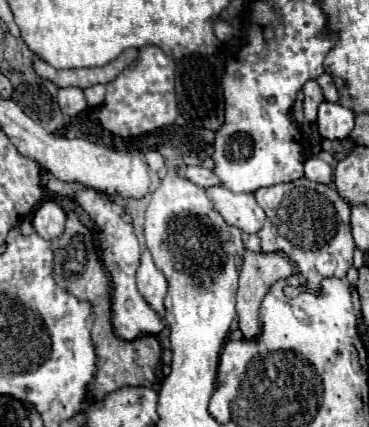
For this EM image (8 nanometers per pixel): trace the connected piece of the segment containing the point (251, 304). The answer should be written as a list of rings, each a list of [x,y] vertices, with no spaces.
[[[246,250],[244,252],[244,264],[240,270],[240,290],[238,290],[238,320],[240,320],[240,330],[244,334],[244,338],[256,338],[260,332],[260,318],[258,318],[258,310],[260,304],[264,300],[264,296],[268,294],[270,286],[274,282],[278,282],[280,278],[288,278],[294,274],[294,264],[290,262],[288,256],[280,254],[280,252],[252,252]]]

